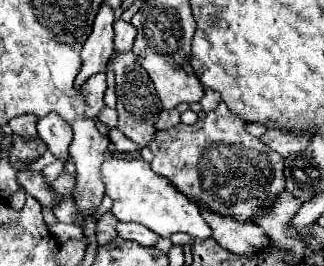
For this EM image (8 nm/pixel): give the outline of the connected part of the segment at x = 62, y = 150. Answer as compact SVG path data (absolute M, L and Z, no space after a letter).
M48 113L46 117L38 119L38 137L46 143L46 147L64 161L68 157L68 145L72 141L72 131L70 125L58 115L58 113Z

